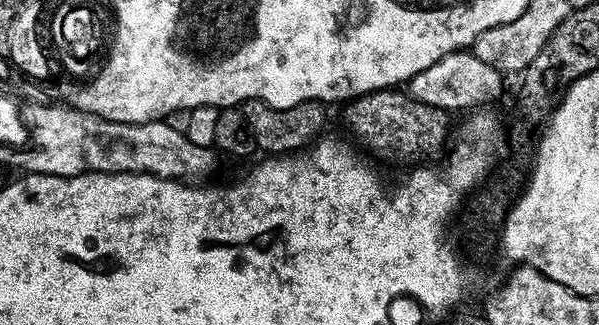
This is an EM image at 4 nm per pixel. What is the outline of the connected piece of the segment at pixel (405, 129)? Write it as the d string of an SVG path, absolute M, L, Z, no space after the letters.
M385 89L372 91L368 95L359 95L357 99L351 100L344 109L344 123L348 126L349 131L347 134L365 152L373 151L380 159L432 161L435 160L432 158L440 150L443 152L449 146L449 112L430 105L422 105L422 101L412 98L403 90Z

